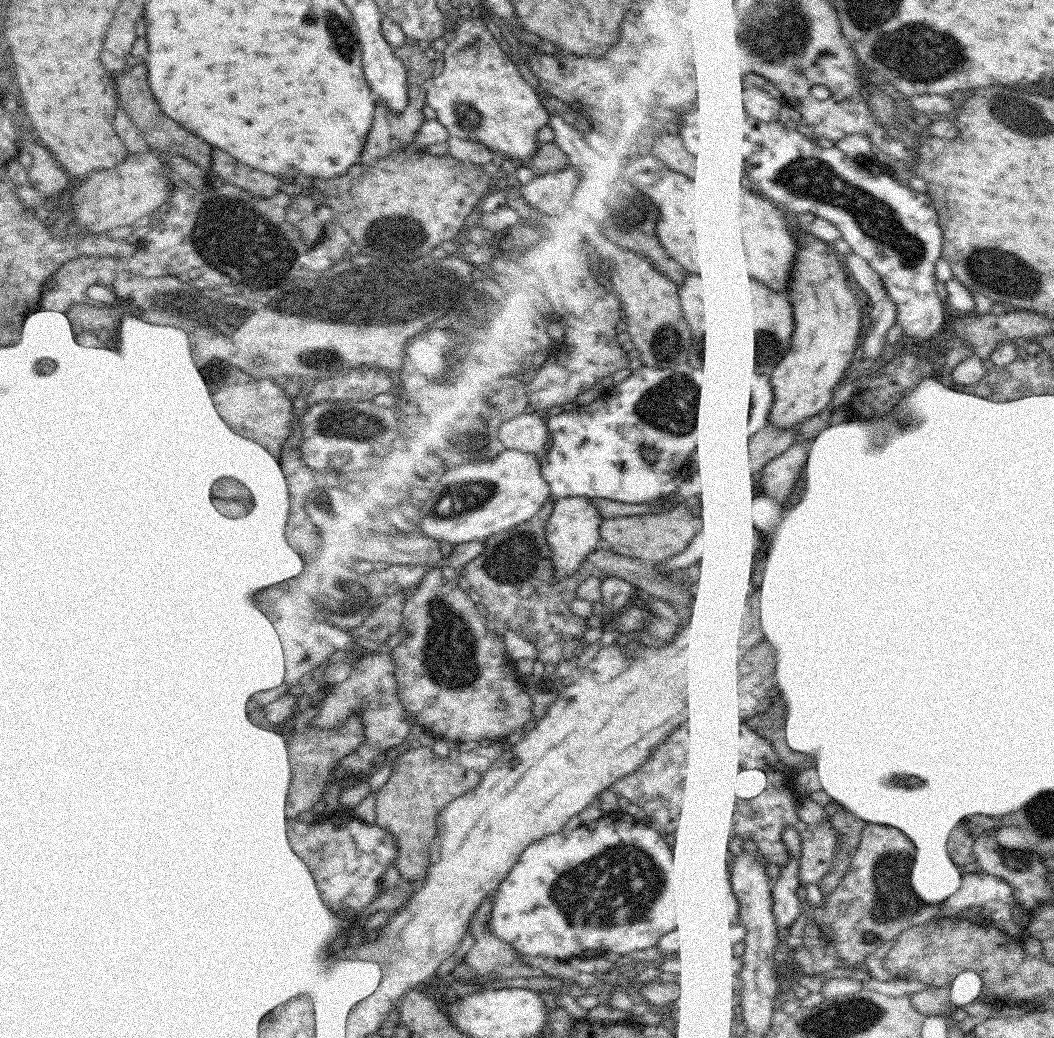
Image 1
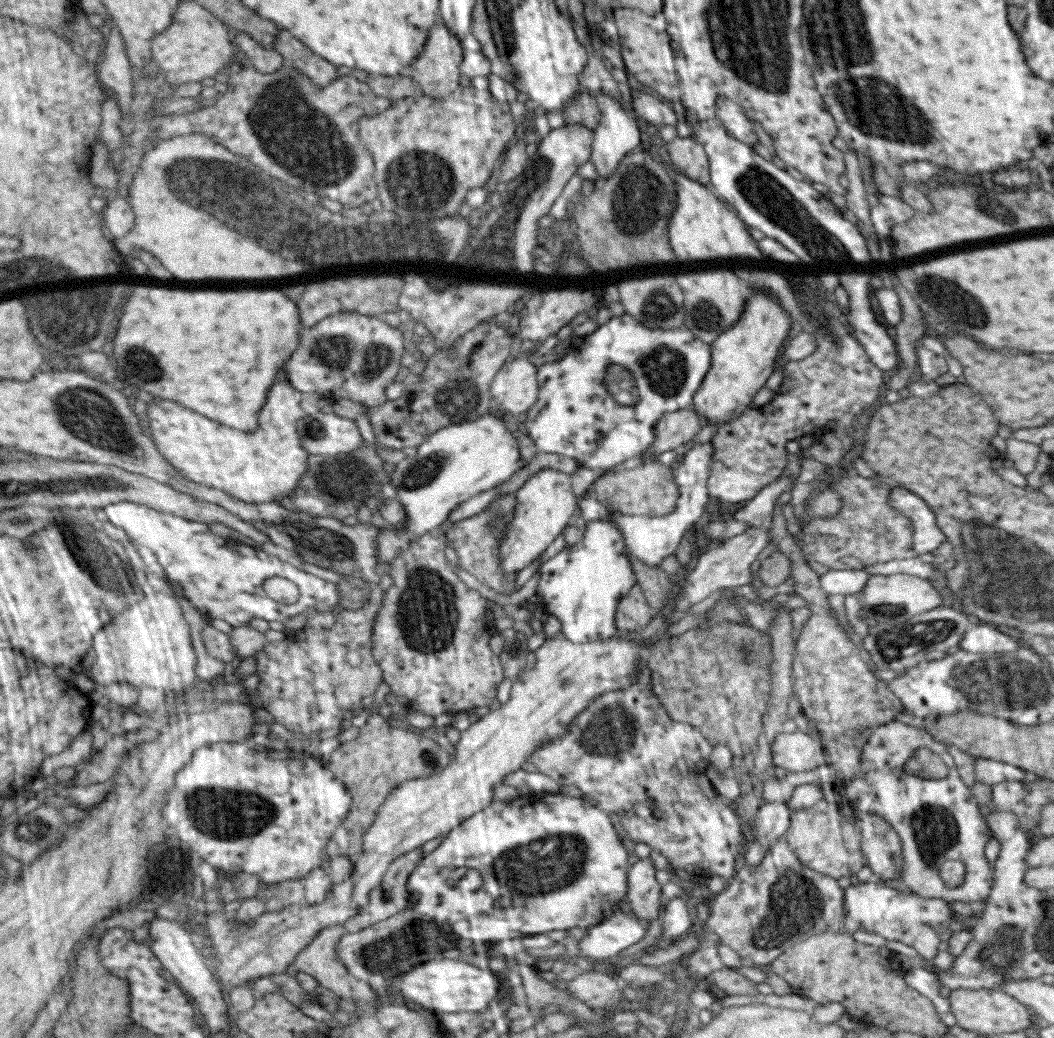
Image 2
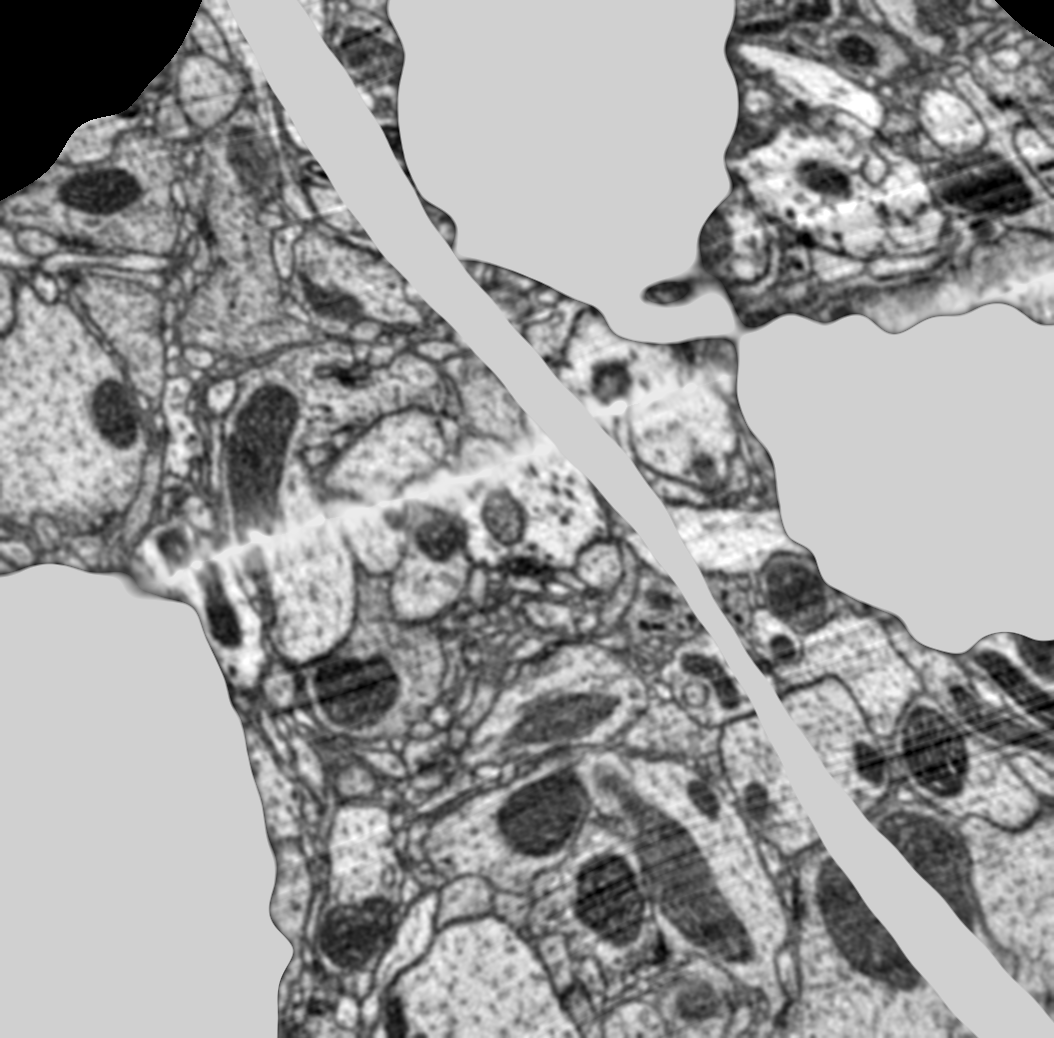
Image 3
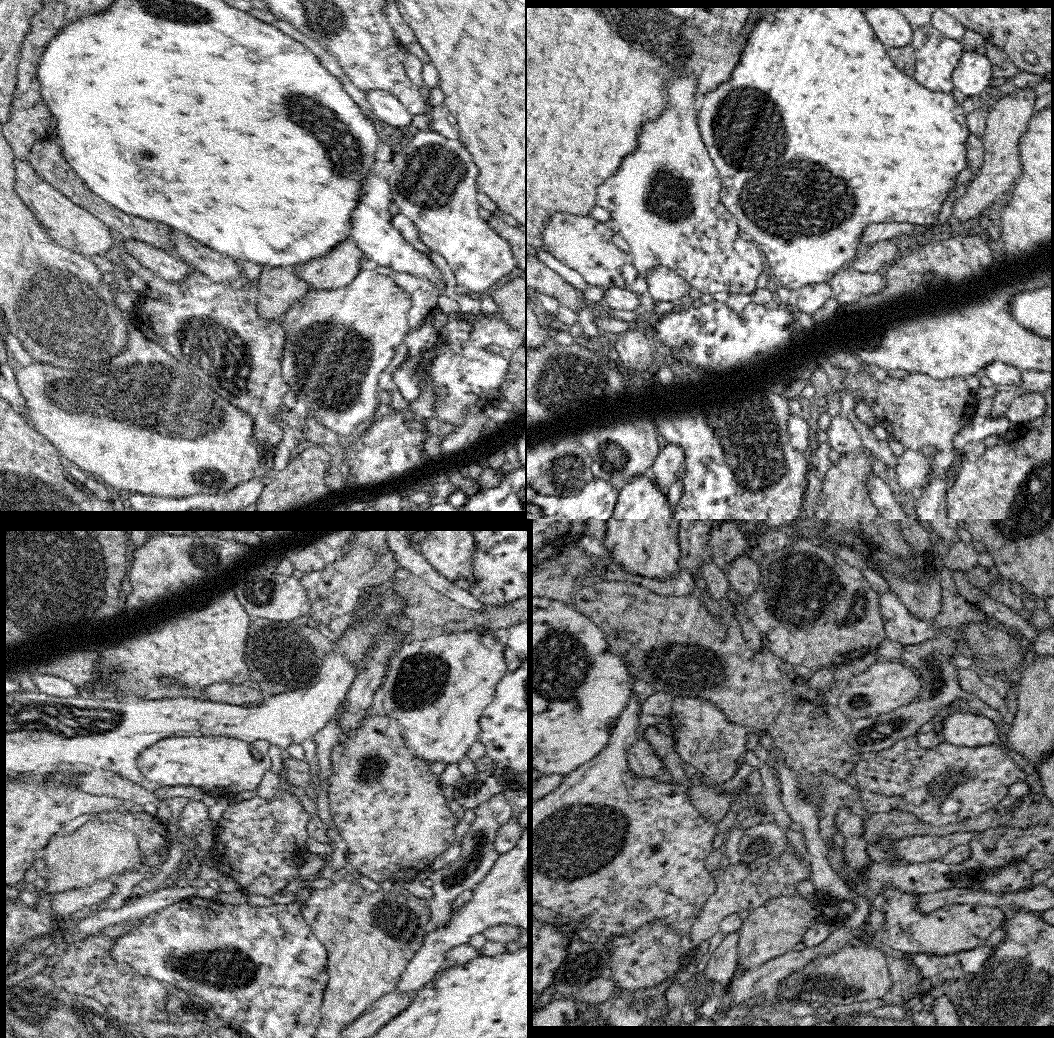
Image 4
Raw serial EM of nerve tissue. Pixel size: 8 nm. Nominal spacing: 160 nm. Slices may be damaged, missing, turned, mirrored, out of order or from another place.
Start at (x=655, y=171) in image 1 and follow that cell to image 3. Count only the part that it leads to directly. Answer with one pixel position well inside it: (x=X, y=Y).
(x=284, y=407)

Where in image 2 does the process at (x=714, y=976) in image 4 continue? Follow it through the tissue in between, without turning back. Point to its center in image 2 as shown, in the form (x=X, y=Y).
(x=772, y=820)

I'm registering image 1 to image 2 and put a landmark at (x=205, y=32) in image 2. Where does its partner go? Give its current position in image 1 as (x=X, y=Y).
(x=151, y=169)

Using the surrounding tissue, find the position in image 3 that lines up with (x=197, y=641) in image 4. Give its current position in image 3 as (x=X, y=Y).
(x=854, y=651)

